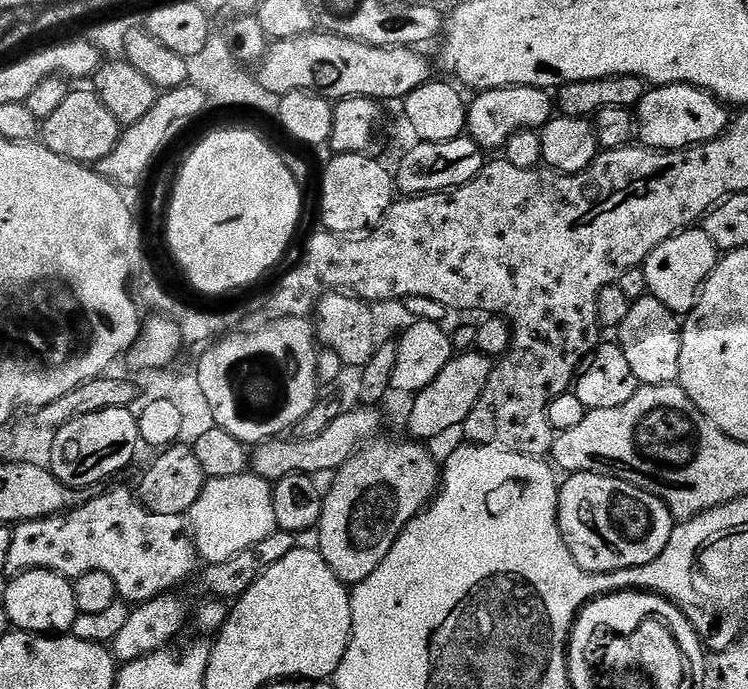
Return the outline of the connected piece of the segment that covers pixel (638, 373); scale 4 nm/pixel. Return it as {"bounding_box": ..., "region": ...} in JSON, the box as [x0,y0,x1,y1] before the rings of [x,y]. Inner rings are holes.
{"bounding_box":[618,294,681,384],"region":[[[651,294],[641,295],[627,305],[622,322],[618,326],[618,343],[622,354],[626,354],[626,362],[630,362],[633,377],[640,384],[667,384],[679,377],[681,331],[681,317]]]}

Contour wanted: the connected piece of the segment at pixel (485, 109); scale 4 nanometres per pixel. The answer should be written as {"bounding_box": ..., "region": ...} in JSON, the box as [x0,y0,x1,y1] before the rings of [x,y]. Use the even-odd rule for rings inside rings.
{"bounding_box":[467,84,554,150],"region":[[[509,84],[506,88],[485,88],[477,91],[476,96],[471,97],[470,103],[467,105],[468,110],[468,126],[467,131],[470,133],[473,140],[480,145],[481,149],[489,150],[488,148],[503,149],[507,145],[508,140],[513,133],[526,127],[530,130],[543,129],[544,125],[552,119],[554,115],[554,96],[550,91],[543,92],[543,87],[535,84]]]}

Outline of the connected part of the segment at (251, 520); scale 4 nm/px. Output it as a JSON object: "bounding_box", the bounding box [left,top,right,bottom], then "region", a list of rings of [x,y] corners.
{"bounding_box":[186,470,277,554],"region":[[[248,470],[238,472],[233,476],[211,477],[205,483],[191,508],[188,509],[186,524],[190,529],[192,543],[195,544],[197,553],[220,552],[216,554],[231,554],[250,550],[250,546],[254,546],[254,542],[262,542],[262,538],[270,538],[270,534],[277,531],[274,502],[272,501],[272,484]]]}

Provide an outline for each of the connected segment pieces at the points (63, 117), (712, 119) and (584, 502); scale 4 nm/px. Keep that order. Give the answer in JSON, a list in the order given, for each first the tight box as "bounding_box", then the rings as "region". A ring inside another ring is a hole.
[{"bounding_box":[42,90,122,166],"region":[[[72,90],[62,102],[62,106],[58,106],[58,110],[54,110],[54,114],[50,114],[43,121],[42,140],[43,143],[55,148],[60,156],[92,166],[97,163],[95,160],[102,162],[112,155],[113,149],[120,141],[121,131],[122,125],[116,121],[114,114],[110,114],[110,110],[106,110],[96,91]]]},{"bounding_box":[638,82,729,148],"region":[[[664,82],[645,91],[638,103],[638,128],[650,148],[683,148],[712,140],[729,127],[725,101],[692,82]]]},{"bounding_box":[556,472,674,574],"region":[[[573,472],[565,480],[568,481],[560,484],[560,505],[556,517],[560,520],[560,533],[564,535],[566,546],[582,571],[603,574],[646,566],[646,562],[654,562],[654,558],[666,550],[666,542],[670,542],[674,527],[674,517],[672,511],[654,494],[617,476],[597,472]]]}]

